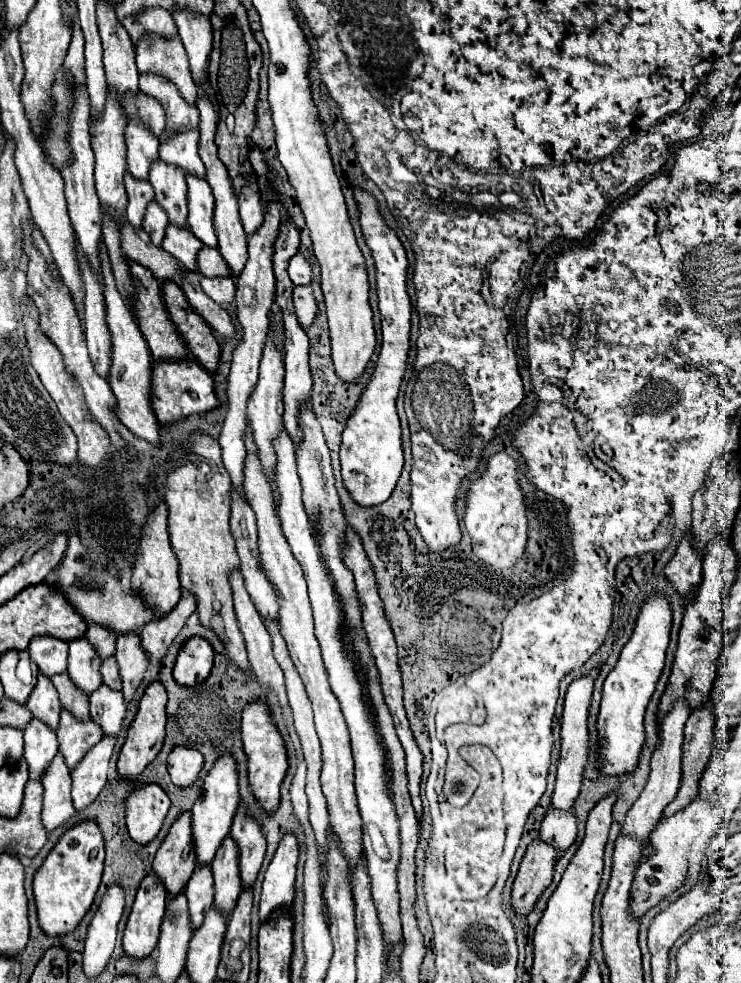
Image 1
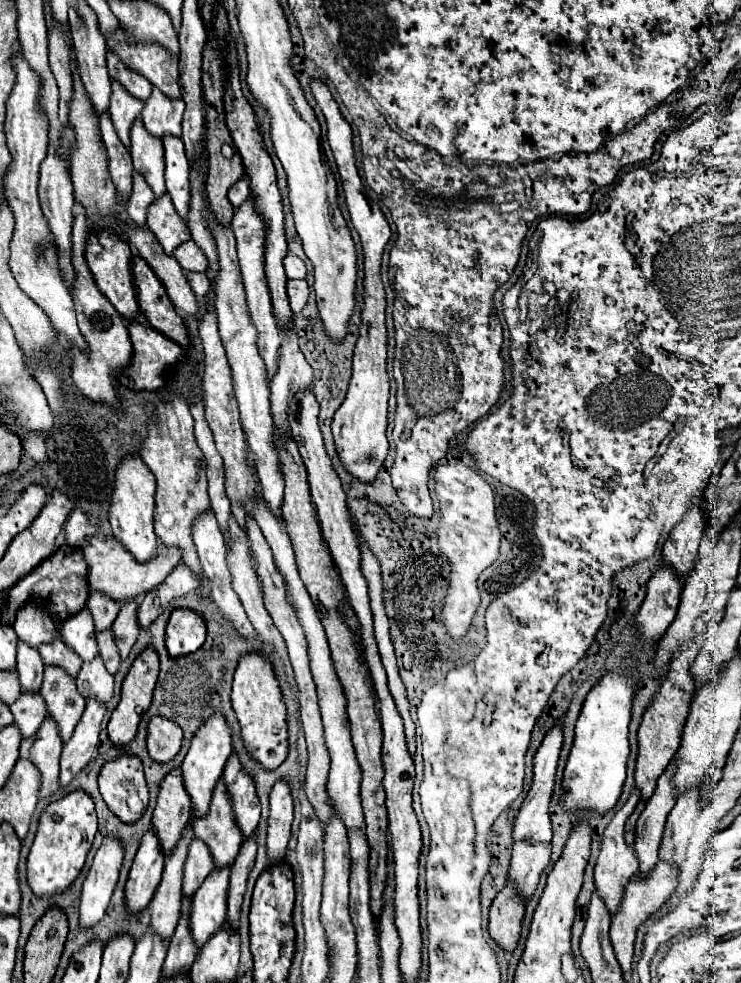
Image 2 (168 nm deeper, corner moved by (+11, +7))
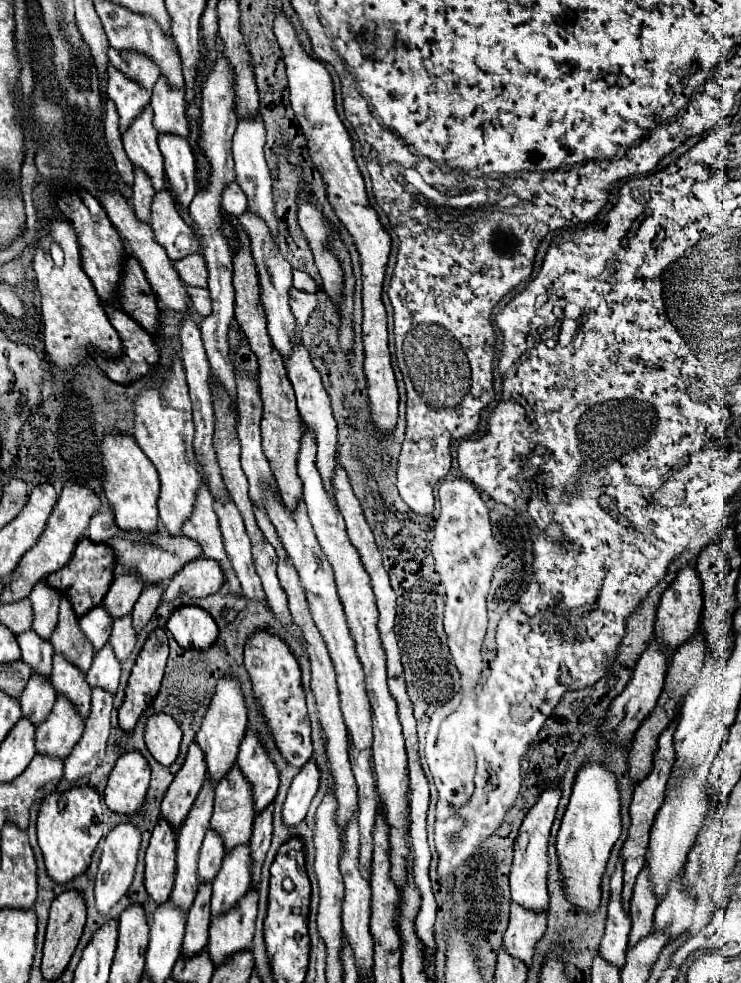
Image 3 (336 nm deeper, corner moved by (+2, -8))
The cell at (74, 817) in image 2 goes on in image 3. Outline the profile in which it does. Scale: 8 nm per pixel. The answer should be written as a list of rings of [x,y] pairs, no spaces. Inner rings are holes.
[[[88,786],[44,798],[38,814],[38,844],[48,876],[56,884],[68,884],[88,870],[92,852],[102,838],[102,812],[104,808],[100,794]]]

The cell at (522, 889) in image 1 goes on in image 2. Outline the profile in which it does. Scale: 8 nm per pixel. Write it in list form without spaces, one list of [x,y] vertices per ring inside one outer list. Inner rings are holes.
[[[509,883],[495,897],[489,909],[489,935],[499,947],[503,947],[509,953],[517,949],[523,911],[525,909],[521,909],[521,905],[513,901],[513,893],[509,893]]]

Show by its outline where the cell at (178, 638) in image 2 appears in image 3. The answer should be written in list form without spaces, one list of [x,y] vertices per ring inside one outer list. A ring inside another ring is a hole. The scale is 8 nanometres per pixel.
[[[198,606],[178,608],[170,616],[166,626],[180,648],[204,650],[204,648],[210,648],[214,640],[218,640],[218,626],[214,618]]]

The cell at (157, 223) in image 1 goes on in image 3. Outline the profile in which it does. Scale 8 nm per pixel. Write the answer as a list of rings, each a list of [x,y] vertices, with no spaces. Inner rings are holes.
[[[136,168],[136,180],[134,180],[134,196],[132,196],[132,208],[134,208],[134,214],[140,222],[150,222],[150,208],[152,208],[152,200],[154,200],[154,188],[152,188],[152,182],[150,178],[140,170]]]

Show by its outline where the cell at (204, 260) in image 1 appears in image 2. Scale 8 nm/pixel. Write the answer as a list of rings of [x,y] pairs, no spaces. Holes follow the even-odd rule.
[[[185,241],[173,251],[173,257],[185,271],[207,271],[207,259],[195,241]]]

